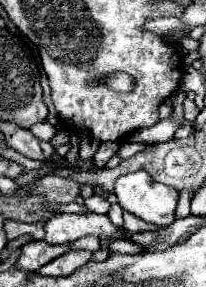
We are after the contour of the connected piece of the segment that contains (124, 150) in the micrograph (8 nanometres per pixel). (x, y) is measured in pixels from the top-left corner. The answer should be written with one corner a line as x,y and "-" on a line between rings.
124,142
119,145
117,154
123,159
127,159
134,154
144,150
146,145
140,143

